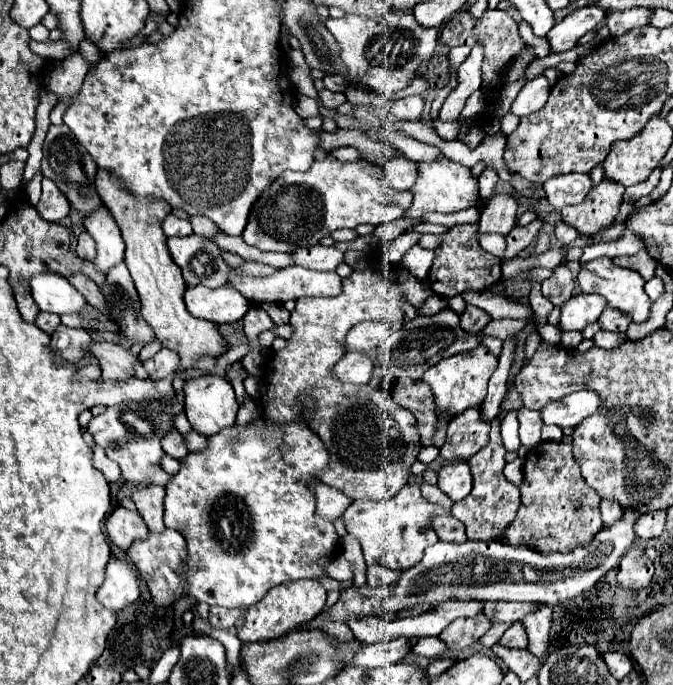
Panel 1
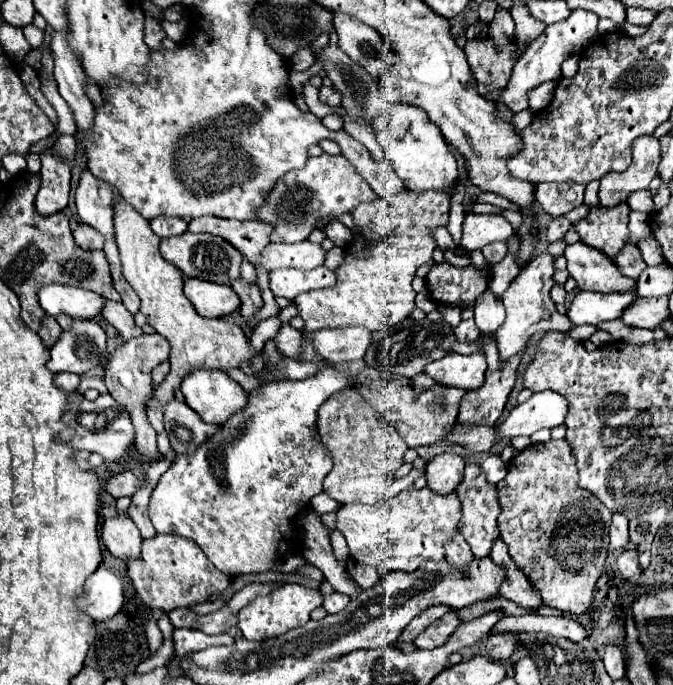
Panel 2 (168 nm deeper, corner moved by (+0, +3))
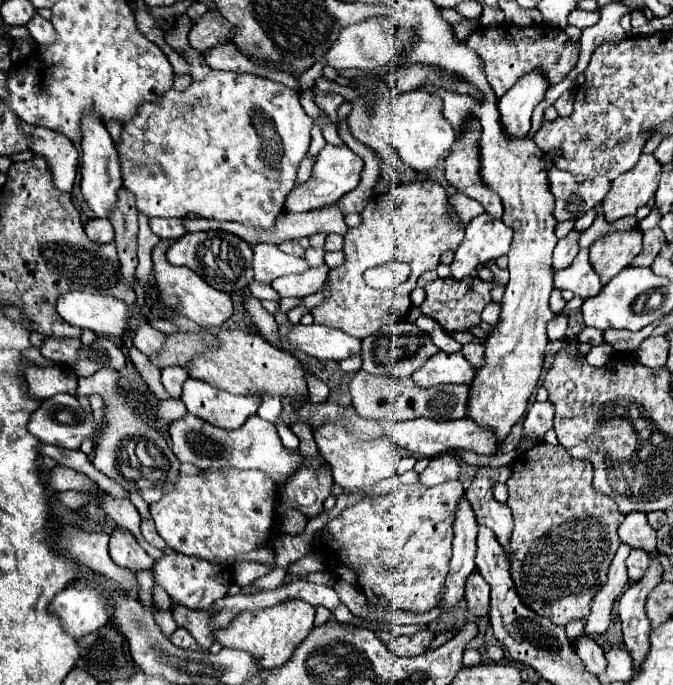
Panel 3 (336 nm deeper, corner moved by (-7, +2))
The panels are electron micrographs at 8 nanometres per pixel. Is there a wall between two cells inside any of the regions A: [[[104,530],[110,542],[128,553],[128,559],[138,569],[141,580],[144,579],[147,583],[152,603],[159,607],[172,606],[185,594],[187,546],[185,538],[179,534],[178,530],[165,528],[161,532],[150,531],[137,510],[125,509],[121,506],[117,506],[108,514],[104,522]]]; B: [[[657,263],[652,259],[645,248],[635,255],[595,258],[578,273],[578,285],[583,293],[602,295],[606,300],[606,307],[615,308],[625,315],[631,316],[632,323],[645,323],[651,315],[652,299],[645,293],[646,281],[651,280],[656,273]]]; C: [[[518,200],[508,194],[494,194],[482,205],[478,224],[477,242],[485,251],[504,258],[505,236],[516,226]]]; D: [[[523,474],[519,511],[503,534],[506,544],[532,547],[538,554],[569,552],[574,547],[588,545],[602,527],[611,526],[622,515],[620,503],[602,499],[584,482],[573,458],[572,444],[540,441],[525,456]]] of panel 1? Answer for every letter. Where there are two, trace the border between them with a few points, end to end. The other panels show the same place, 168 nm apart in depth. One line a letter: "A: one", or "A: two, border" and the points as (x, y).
A: two, border (149, 529), (146, 536), (144, 538), (137, 538), (128, 547), (127, 551)
B: two, border (612, 262), (635, 270), (645, 281)
C: two, border (478, 230), (481, 232), (496, 232), (504, 236)
D: two, border (602, 499), (598, 504), (598, 509), (604, 525)

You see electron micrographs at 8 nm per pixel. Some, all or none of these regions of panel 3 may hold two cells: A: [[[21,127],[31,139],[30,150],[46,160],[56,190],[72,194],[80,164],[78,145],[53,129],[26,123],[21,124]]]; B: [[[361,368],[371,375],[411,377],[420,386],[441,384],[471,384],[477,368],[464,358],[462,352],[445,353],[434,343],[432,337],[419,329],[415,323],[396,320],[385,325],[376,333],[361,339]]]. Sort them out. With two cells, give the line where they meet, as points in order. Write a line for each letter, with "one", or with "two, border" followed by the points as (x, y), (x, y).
A: one
B: two, border (441, 350), (432, 355), (418, 368), (411, 378)

